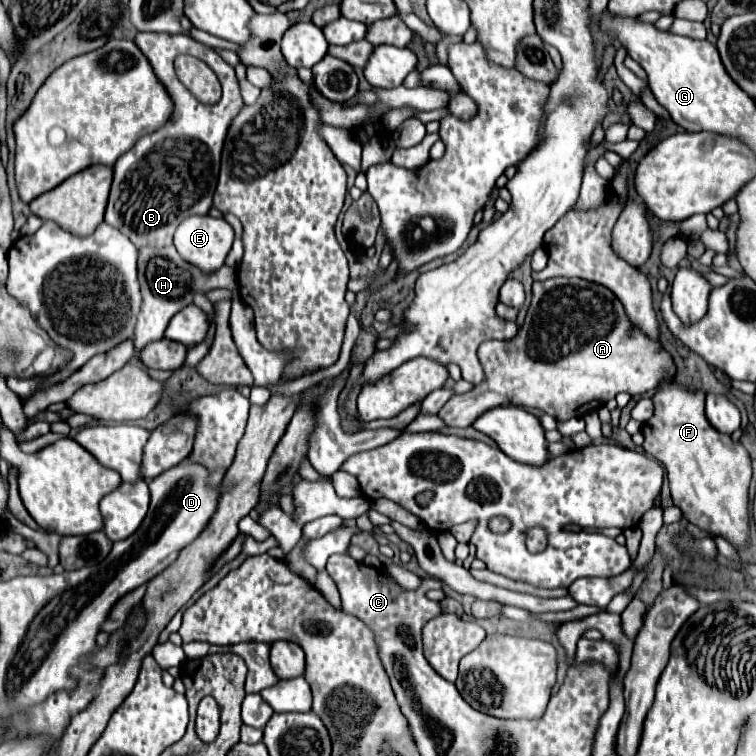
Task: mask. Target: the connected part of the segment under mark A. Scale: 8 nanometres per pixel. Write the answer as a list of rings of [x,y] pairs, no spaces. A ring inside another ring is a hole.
[[[567,277],[535,281],[533,301],[519,333],[509,341],[485,341],[479,347],[479,361],[483,363],[485,379],[469,393],[449,399],[437,413],[447,427],[469,427],[485,411],[507,403],[525,409],[541,409],[561,423],[571,417],[585,415],[587,411],[597,411],[621,391],[629,395],[643,395],[655,389],[661,379],[675,375],[673,357],[661,347],[661,343],[655,343],[631,325],[623,305],[607,287],[585,279]]]

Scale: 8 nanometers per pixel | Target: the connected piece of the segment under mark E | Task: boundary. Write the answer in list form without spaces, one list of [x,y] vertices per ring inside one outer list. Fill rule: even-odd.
[[[187,217],[175,231],[177,253],[191,265],[199,267],[203,275],[215,273],[223,267],[233,243],[233,227],[225,219]]]

